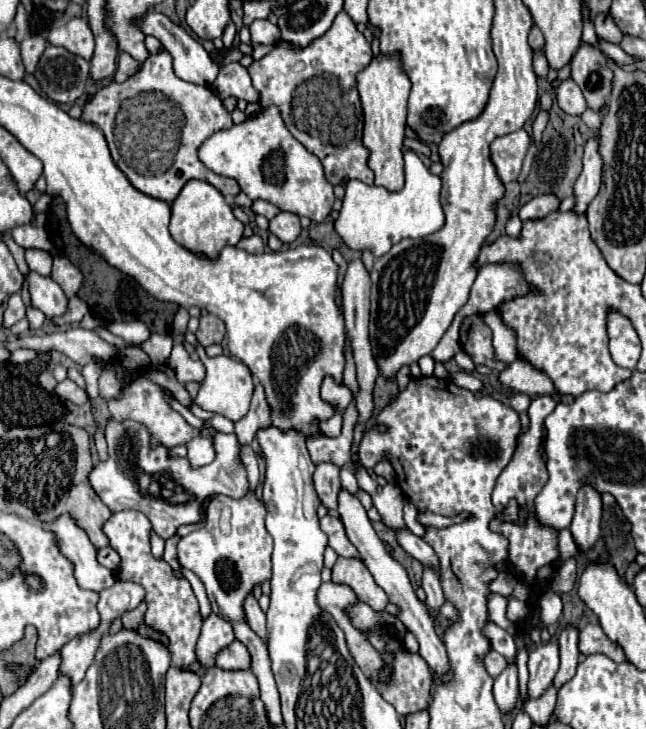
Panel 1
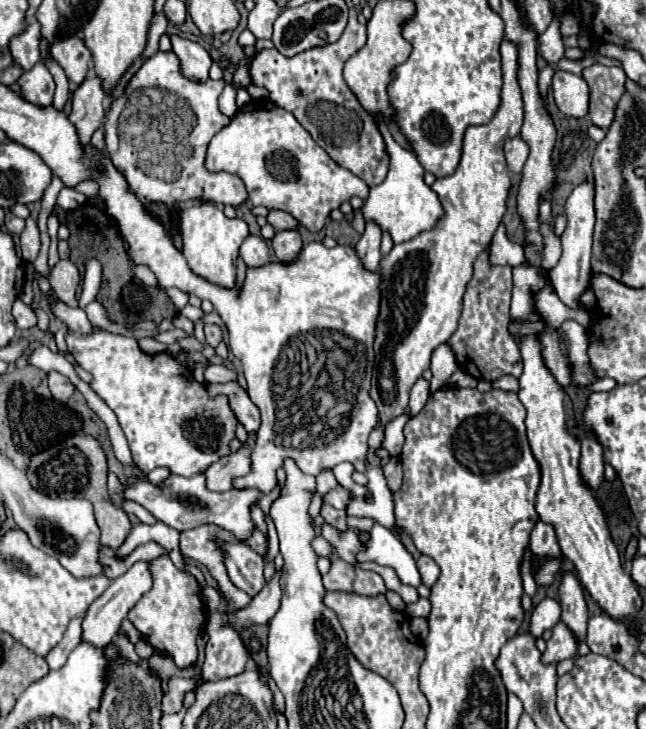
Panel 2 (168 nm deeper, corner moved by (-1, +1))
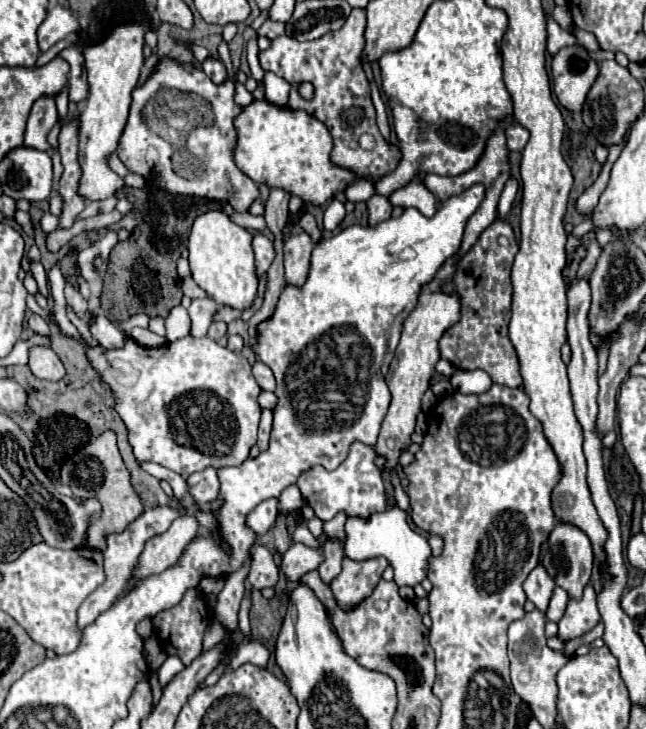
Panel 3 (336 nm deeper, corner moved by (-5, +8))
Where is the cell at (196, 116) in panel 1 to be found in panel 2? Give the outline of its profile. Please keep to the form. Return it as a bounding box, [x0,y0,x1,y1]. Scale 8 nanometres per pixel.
[105,51,247,207]

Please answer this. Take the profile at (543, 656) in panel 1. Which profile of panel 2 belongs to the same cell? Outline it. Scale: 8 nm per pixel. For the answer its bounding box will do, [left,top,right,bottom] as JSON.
[541,623,577,663]

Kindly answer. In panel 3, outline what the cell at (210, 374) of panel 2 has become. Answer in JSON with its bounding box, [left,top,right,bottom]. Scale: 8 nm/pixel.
[253,362,275,390]

